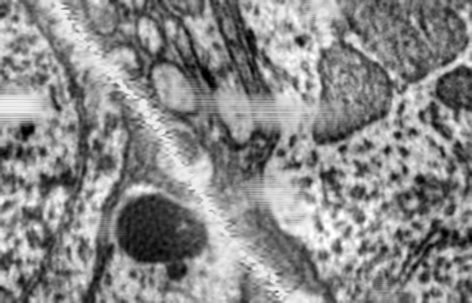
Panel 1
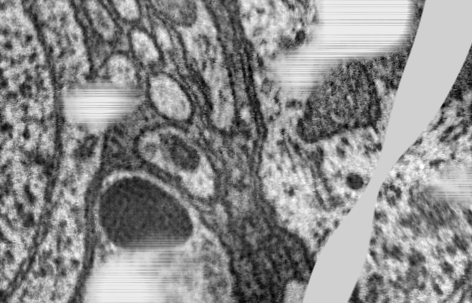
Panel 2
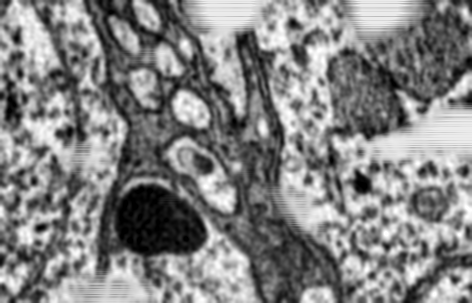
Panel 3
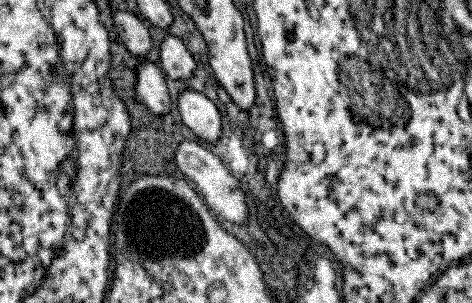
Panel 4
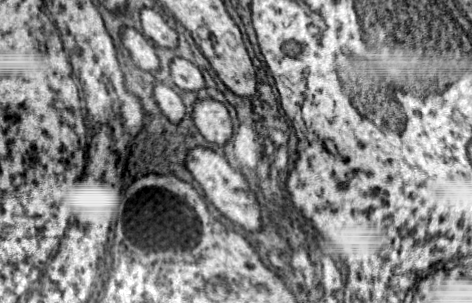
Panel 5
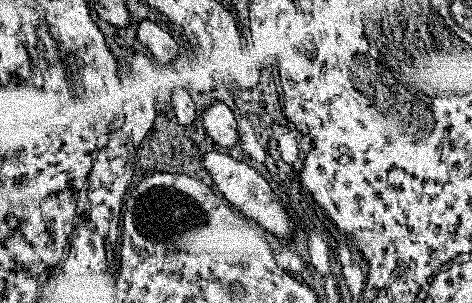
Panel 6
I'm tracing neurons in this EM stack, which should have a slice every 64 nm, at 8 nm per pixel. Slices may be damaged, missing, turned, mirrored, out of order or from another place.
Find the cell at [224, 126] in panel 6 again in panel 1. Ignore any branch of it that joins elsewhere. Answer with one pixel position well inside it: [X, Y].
[173, 88]

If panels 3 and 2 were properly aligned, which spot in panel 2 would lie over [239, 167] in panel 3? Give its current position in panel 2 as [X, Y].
[227, 162]

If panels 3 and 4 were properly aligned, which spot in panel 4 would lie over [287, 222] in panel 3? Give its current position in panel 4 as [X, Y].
[282, 222]

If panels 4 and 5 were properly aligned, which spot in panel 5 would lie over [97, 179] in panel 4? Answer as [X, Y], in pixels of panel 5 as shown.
[100, 176]

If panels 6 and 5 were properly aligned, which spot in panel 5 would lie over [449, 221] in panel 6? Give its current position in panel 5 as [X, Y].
[447, 215]

